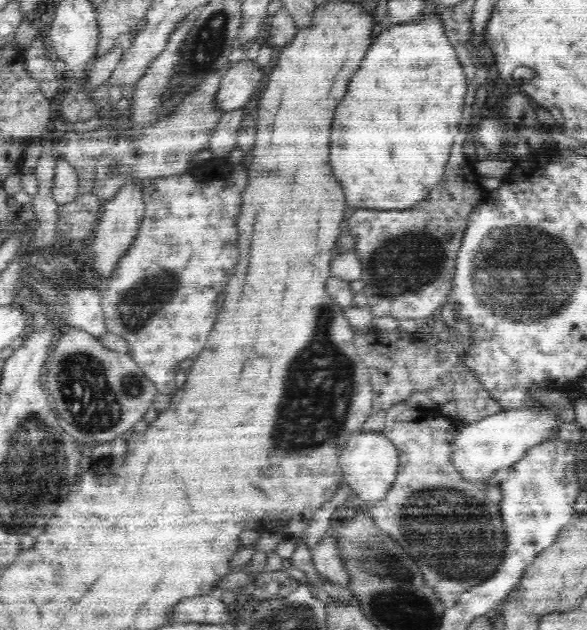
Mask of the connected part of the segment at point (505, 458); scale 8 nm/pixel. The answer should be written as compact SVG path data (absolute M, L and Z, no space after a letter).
M537 402L532 407L502 410L476 423L463 424L451 445L451 464L466 481L488 481L499 469L509 469L520 461L531 447L554 439L561 423L555 412Z

